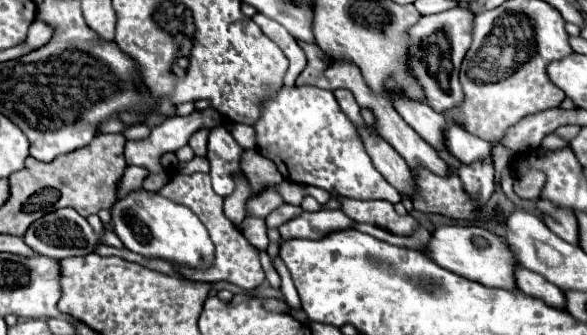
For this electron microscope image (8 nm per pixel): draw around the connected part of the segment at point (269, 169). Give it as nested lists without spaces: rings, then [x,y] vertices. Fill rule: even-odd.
[[[246,149],[242,153],[242,173],[248,177],[252,191],[262,191],[262,187],[274,187],[284,181],[276,165],[270,159],[258,155],[256,149]]]

